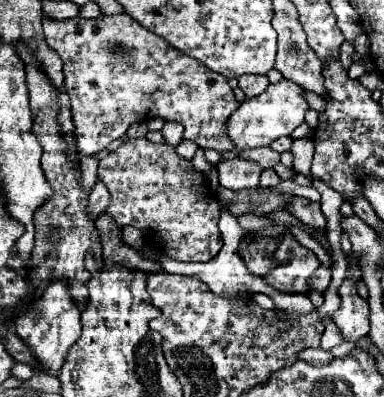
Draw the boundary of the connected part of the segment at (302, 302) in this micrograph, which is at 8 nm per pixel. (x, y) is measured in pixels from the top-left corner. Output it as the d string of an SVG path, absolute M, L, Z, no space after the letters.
M271 287L271 291L266 293L274 301L275 308L293 312L297 314L309 314L315 311L314 306L311 304L307 294L294 293L281 293Z

